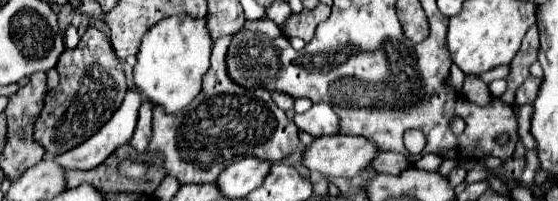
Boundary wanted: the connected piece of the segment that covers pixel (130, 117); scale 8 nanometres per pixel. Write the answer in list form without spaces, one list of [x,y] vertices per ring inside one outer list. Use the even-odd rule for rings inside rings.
[[[127,92],[121,110],[117,110],[117,114],[113,114],[113,118],[93,138],[61,156],[55,156],[55,162],[65,170],[91,170],[103,164],[119,146],[131,140],[139,106],[141,96],[137,92]]]

